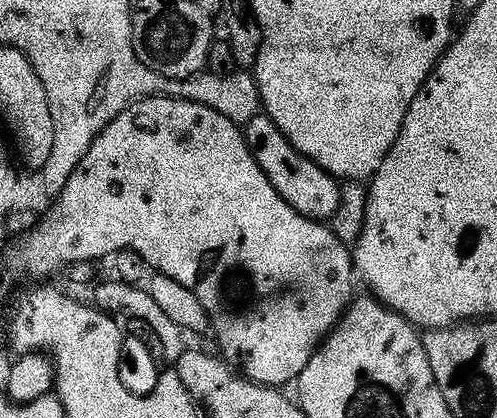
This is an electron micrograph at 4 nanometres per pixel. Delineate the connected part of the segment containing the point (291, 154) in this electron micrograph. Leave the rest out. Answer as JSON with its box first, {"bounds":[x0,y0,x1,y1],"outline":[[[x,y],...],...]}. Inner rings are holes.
{"bounds":[243,112,341,223],"outline":[[[262,112],[254,120],[250,120],[248,125],[243,127],[243,132],[254,160],[258,160],[258,168],[266,172],[266,180],[274,184],[278,196],[282,196],[282,200],[286,200],[286,204],[290,204],[294,212],[306,216],[311,222],[323,223],[327,223],[336,215],[340,203],[341,183],[294,149],[290,140],[282,136],[282,132],[268,119],[267,114]]]}

